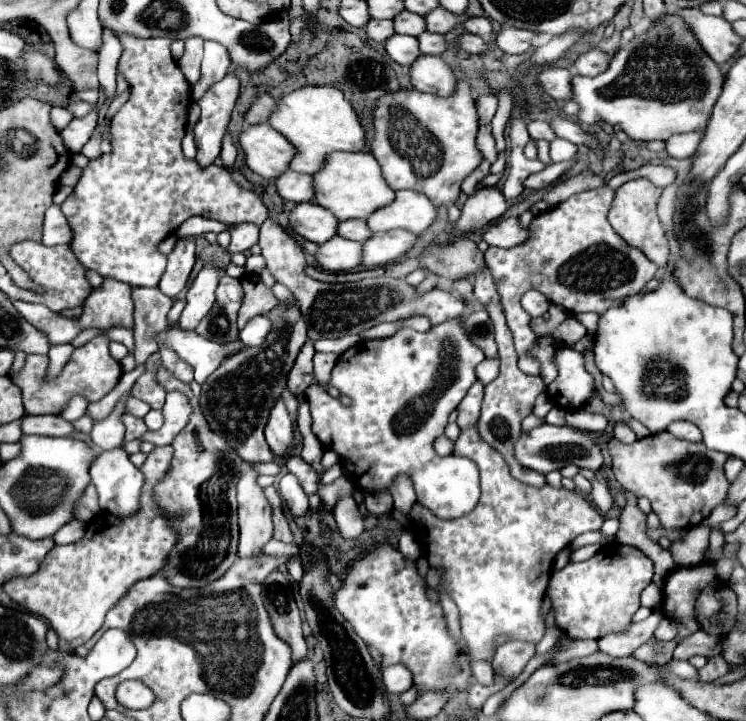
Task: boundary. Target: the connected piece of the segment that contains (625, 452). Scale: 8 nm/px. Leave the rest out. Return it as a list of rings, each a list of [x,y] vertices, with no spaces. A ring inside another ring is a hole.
[[[663,431],[629,445],[611,439],[607,441],[607,451],[613,459],[613,473],[619,485],[635,497],[647,497],[665,529],[699,525],[727,495],[729,481],[723,475],[727,455],[707,449],[703,443],[681,441]]]

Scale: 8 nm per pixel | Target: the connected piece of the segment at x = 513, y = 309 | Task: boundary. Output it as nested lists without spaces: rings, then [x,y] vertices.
[[[607,183],[597,189],[571,195],[557,207],[535,215],[529,225],[529,239],[523,245],[511,249],[489,247],[485,251],[487,267],[491,267],[509,329],[515,337],[519,367],[531,375],[539,375],[539,361],[529,353],[537,337],[530,326],[531,317],[520,303],[525,291],[537,289],[569,313],[595,311],[603,315],[609,307],[619,305],[627,297],[645,289],[657,273],[653,261],[649,261],[639,249],[627,245],[607,221],[613,199],[615,189]]]

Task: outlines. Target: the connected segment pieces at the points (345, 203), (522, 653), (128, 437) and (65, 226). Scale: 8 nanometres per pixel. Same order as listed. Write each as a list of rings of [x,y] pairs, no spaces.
[[[329,153],[323,169],[313,173],[313,189],[315,189],[315,203],[323,205],[323,209],[331,209],[339,221],[345,219],[365,219],[375,209],[385,207],[393,201],[395,191],[385,183],[381,175],[381,167],[371,153]]]
[[[509,641],[497,647],[493,657],[493,669],[497,675],[517,677],[533,655],[535,655],[535,645],[531,645],[529,641]]]
[[[123,415],[123,423],[127,427],[125,433],[125,441],[133,441],[133,439],[143,439],[143,435],[147,433],[147,425],[143,419],[137,419],[133,415]]]
[[[57,205],[49,207],[43,221],[43,243],[45,245],[65,245],[71,239],[71,227]]]

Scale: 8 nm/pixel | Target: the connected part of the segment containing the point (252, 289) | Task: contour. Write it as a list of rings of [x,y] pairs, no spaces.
[[[245,275],[243,277],[243,289],[245,289],[245,299],[239,309],[239,329],[253,317],[265,315],[269,309],[277,305],[275,295],[271,289],[267,289],[261,281],[259,275]]]

